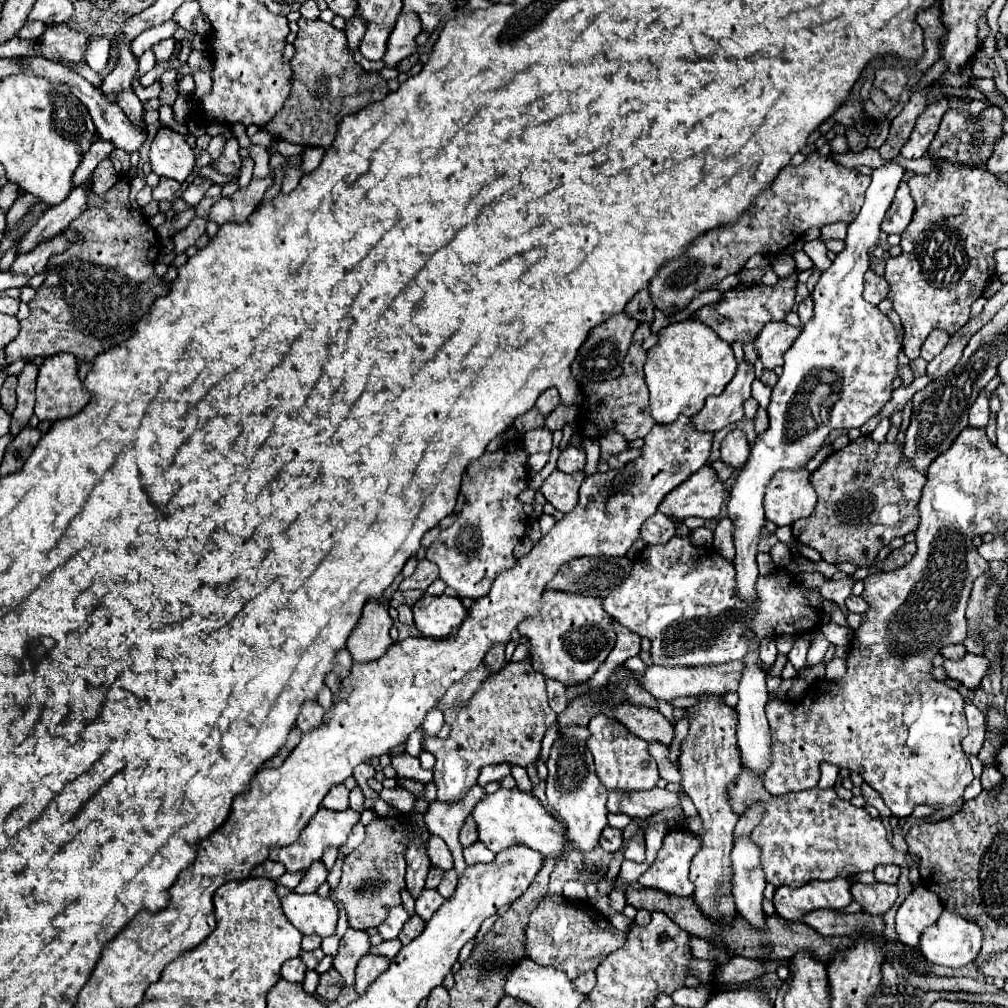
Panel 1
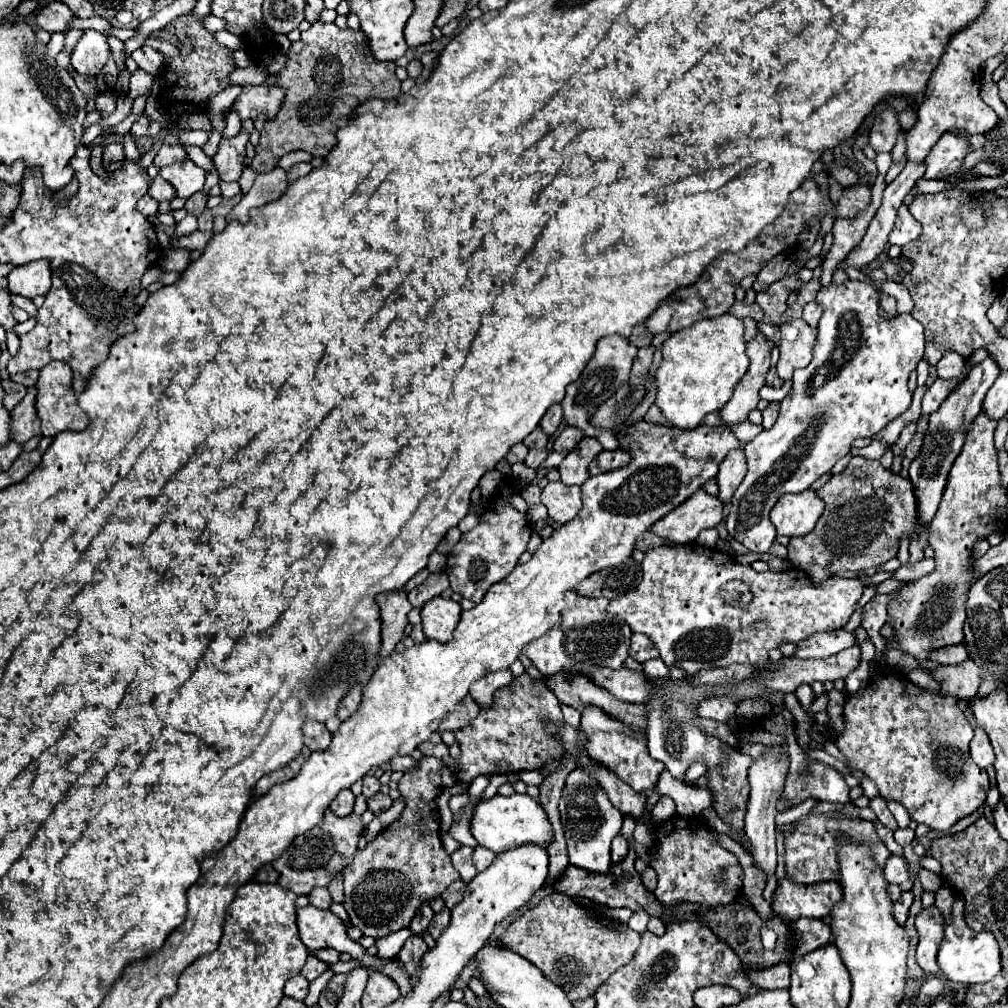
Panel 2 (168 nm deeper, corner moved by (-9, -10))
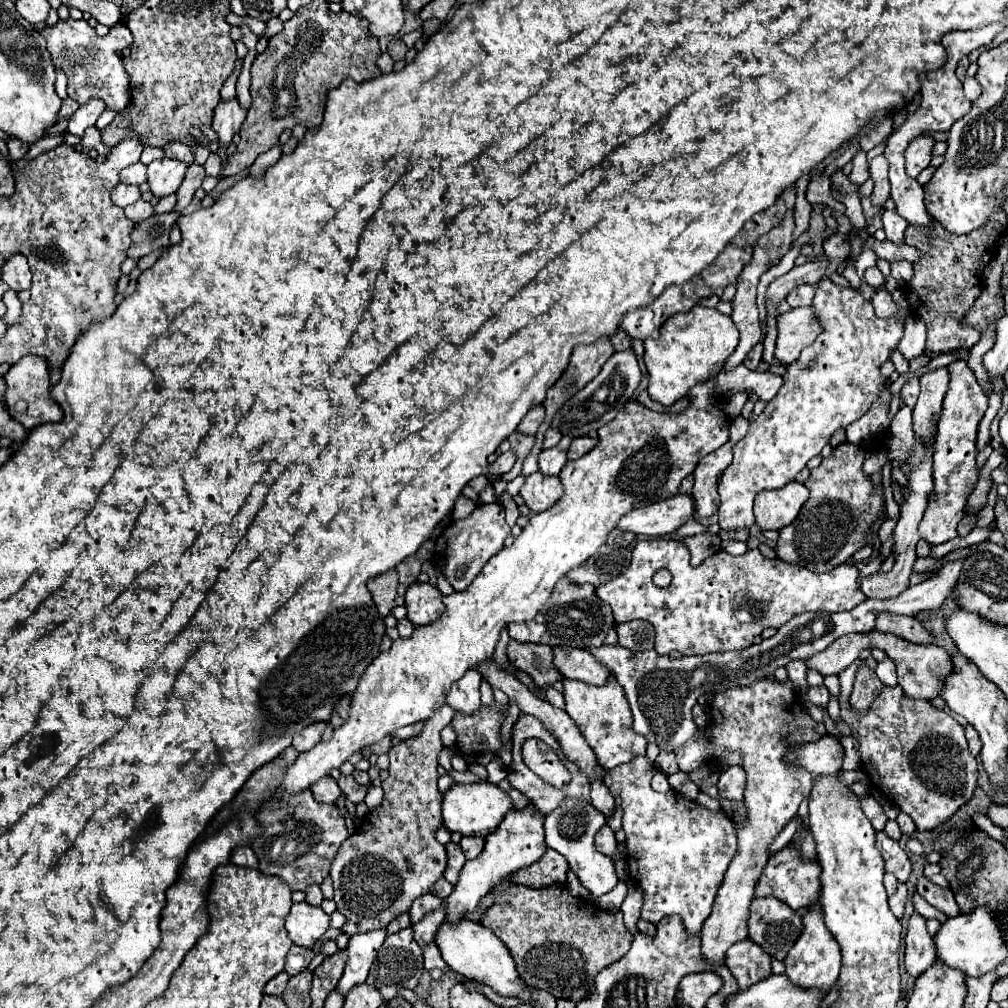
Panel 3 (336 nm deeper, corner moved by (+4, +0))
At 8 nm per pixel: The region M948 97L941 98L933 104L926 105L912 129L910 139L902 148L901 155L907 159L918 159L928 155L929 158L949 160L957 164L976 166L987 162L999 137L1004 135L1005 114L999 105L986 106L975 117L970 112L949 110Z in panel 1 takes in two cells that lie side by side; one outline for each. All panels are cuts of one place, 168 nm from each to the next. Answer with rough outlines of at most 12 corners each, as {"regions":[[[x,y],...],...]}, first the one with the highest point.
{"regions":[[[948,97],[926,105],[901,155],[928,155],[940,121],[949,109]],[[990,104],[975,117],[948,109],[928,157],[987,162],[1004,135],[1005,114]]]}

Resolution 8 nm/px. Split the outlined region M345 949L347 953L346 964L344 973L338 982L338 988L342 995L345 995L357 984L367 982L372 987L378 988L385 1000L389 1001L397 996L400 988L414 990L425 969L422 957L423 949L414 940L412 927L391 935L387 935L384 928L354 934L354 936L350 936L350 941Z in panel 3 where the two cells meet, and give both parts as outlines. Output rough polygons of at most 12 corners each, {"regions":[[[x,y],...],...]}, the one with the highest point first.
{"regions":[[[412,927],[387,935],[366,982],[386,1001],[425,969]],[[387,932],[350,936],[338,982],[342,995],[366,982]]]}

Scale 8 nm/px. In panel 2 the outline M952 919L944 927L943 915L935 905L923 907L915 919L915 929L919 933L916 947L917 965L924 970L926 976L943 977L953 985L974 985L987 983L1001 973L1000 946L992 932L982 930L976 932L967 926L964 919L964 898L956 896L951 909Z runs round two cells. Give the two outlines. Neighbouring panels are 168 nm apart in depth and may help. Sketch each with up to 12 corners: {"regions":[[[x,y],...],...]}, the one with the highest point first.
{"regions":[[[956,896],[937,955],[953,985],[987,983],[1001,973],[992,932],[976,932]],[[935,905],[915,919],[917,965],[943,977],[938,950],[944,919]]]}

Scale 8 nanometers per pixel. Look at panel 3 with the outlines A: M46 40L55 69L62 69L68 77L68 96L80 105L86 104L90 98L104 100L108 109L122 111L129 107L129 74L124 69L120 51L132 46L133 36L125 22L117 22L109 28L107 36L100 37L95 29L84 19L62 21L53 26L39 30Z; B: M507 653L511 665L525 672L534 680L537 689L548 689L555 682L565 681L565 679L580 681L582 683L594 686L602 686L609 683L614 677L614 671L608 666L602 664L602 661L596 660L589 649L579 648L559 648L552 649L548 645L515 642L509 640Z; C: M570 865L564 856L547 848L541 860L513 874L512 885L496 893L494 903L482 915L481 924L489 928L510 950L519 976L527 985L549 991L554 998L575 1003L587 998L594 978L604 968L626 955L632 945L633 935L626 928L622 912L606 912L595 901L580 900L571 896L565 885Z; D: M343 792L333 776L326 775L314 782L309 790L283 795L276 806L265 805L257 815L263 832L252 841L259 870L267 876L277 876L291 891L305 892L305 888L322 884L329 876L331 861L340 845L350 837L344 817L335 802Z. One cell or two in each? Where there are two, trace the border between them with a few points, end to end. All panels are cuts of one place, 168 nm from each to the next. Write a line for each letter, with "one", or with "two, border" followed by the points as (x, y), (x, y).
A: one
B: two, border (553, 649), (553, 665), (565, 678)
C: two, border (512, 883), (528, 885), (530, 887), (546, 887), (553, 883), (564, 885)
D: two, border (309, 789), (312, 796), (318, 801), (334, 804)

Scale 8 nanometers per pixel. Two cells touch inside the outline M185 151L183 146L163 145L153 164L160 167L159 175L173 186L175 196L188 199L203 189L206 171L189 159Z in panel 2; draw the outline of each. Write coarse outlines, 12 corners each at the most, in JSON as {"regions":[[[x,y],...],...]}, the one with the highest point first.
{"regions":[[[163,145],[154,162],[158,167],[169,166],[187,159],[183,146]],[[189,158],[160,167],[177,198],[200,193],[206,171]]]}

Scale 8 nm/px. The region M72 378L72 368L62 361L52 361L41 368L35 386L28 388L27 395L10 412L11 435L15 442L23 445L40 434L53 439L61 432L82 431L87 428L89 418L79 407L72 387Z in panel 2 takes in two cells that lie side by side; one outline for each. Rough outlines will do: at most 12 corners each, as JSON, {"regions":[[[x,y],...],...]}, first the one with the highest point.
{"regions":[[[49,362],[35,384],[41,433],[82,431],[89,418],[72,368]],[[36,387],[11,413],[12,439],[25,444],[40,436]]]}

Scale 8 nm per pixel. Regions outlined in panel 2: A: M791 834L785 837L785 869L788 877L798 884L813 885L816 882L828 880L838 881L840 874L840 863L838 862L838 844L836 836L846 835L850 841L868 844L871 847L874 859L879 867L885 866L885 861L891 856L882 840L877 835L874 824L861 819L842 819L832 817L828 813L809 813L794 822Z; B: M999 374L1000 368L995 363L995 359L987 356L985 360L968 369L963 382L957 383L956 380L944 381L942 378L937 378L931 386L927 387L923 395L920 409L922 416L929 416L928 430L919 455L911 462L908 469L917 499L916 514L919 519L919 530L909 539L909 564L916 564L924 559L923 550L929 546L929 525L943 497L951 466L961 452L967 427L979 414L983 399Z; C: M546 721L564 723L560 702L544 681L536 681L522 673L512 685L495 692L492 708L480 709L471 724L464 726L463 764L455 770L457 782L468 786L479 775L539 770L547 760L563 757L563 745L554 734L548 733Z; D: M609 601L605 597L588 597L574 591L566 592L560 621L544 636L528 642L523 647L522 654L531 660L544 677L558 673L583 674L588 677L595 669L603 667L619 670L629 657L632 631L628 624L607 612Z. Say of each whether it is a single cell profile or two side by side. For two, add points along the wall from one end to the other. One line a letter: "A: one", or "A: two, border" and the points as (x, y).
A: one
B: two, border (957, 383), (943, 401), (929, 417)
C: one
D: one

